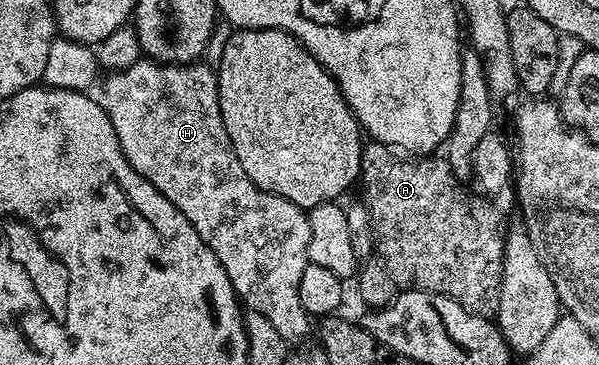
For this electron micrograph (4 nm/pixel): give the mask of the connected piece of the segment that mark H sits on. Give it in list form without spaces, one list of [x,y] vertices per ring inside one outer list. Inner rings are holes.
[[[143,57],[138,60],[136,65],[128,65],[128,69],[107,74],[105,78],[106,84],[102,87],[100,102],[112,121],[112,129],[116,129],[116,137],[120,141],[120,149],[124,153],[128,165],[132,165],[132,169],[136,173],[140,173],[140,177],[147,179],[153,187],[160,189],[160,193],[164,193],[164,197],[168,197],[168,201],[172,201],[172,205],[176,205],[176,209],[180,209],[180,213],[184,213],[184,217],[188,217],[192,229],[196,229],[196,233],[200,233],[204,245],[208,245],[208,249],[212,249],[212,253],[216,253],[220,265],[224,265],[224,273],[228,273],[228,281],[232,281],[234,292],[249,310],[260,313],[266,320],[272,321],[272,325],[276,325],[276,333],[280,333],[280,337],[284,337],[288,341],[304,338],[309,333],[310,323],[312,323],[311,316],[306,314],[304,305],[300,305],[300,277],[304,273],[307,263],[310,262],[308,257],[310,216],[292,201],[260,189],[248,177],[248,173],[244,173],[244,165],[240,165],[240,157],[236,157],[236,149],[232,149],[228,129],[224,129],[216,71],[207,67],[202,61],[156,63],[153,59]]]

